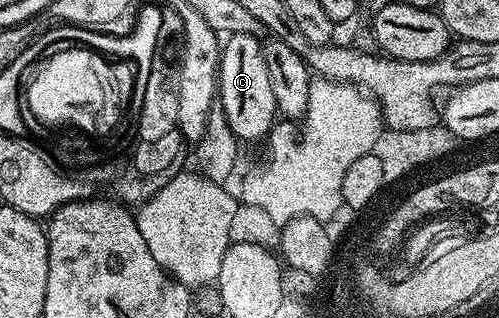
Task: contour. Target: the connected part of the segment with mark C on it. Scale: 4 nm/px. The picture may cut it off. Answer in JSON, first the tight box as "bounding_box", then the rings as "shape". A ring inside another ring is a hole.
{"bounding_box":[217,33,278,141],"shape":[[[248,33],[226,36],[221,45],[221,56],[217,74],[217,99],[220,101],[224,114],[228,118],[228,126],[232,126],[232,134],[238,136],[239,141],[246,140],[265,141],[269,137],[271,128],[278,116],[278,103],[272,94],[272,85],[268,79],[268,62],[264,62],[263,41]]]}

